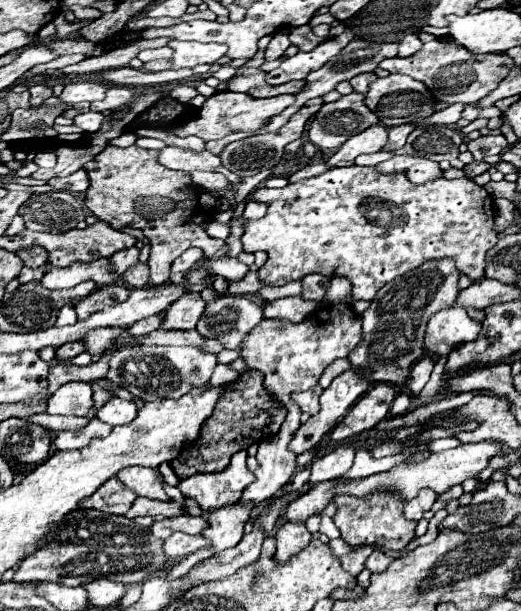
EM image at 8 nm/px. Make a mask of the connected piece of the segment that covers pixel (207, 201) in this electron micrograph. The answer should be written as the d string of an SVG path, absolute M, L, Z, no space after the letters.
M107 146L101 154L83 166L89 174L89 190L85 194L85 206L111 228L141 228L151 245L147 261L149 282L143 288L163 286L169 278L171 262L187 248L197 246L205 252L205 258L213 258L223 246L223 240L213 240L205 234L203 222L207 222L215 208L215 200L207 190L195 186L185 172L175 172L157 162L155 150L143 150L139 146L117 148Z

